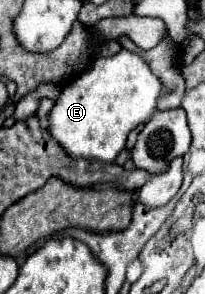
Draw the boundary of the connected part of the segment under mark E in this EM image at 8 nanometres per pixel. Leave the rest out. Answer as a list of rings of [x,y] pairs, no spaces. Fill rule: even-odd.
[[[117,52],[115,56],[109,58],[99,58],[93,62],[93,66],[75,82],[65,86],[55,98],[55,106],[49,112],[49,134],[57,140],[57,144],[65,150],[65,154],[77,162],[77,160],[87,160],[87,162],[115,162],[117,154],[125,148],[127,136],[133,128],[149,120],[151,112],[155,110],[157,98],[161,96],[161,82],[153,72],[149,70],[149,64],[135,52]]]

